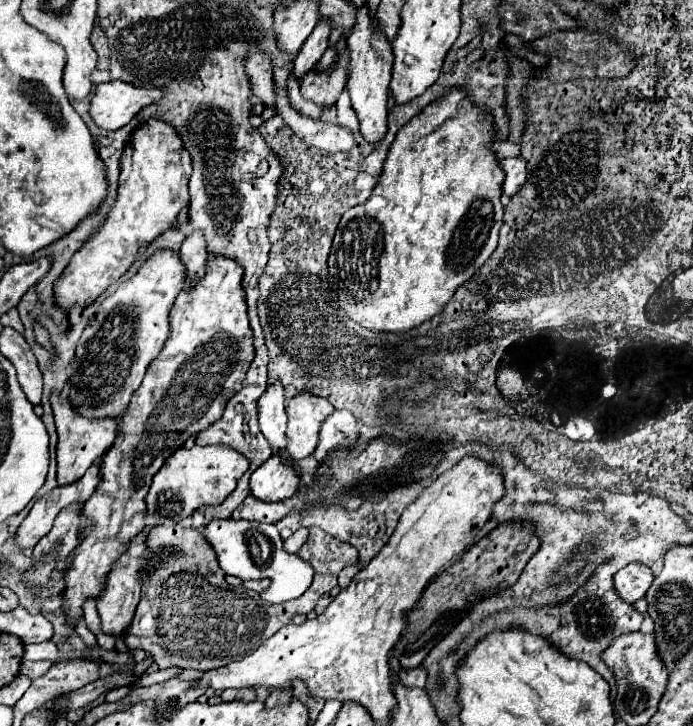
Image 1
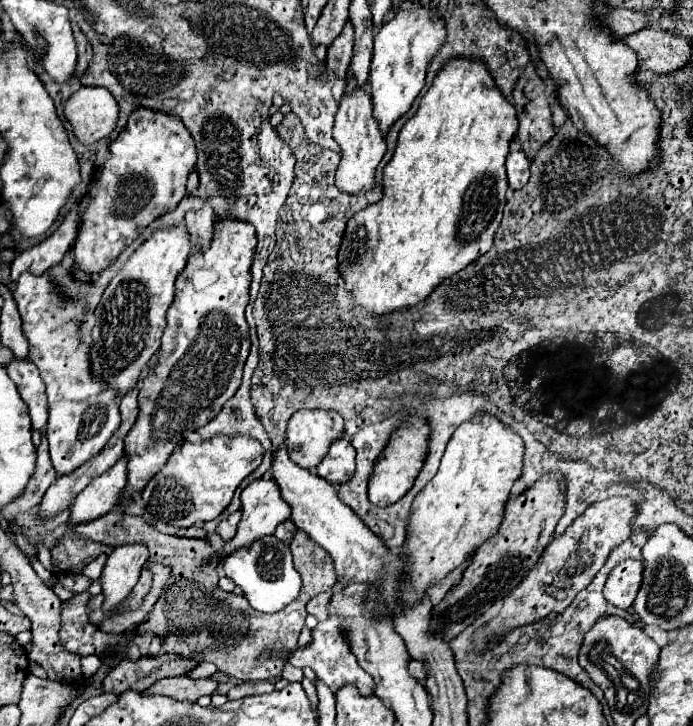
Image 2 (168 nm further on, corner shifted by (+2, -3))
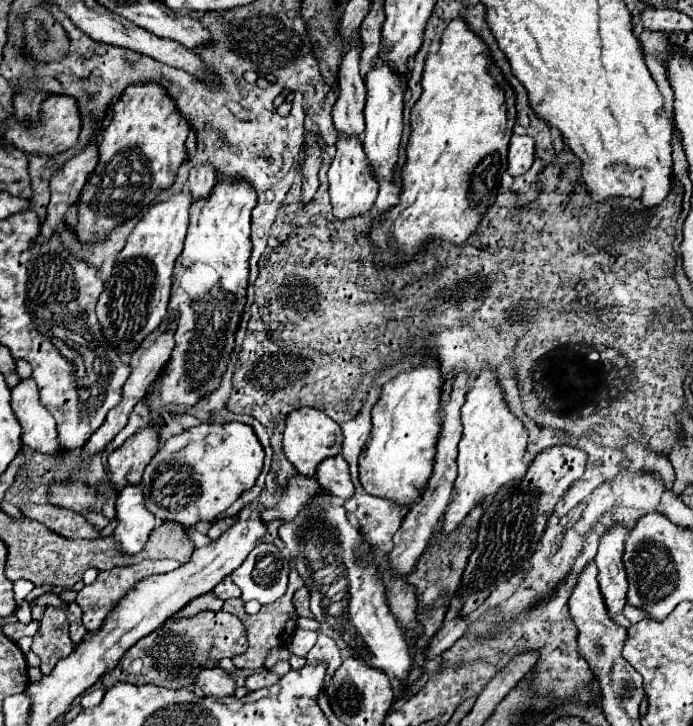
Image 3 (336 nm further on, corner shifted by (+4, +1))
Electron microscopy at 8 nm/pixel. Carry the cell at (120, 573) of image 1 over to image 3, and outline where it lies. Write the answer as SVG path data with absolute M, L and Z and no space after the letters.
M127 486L117 496L117 518L119 526L113 538L121 544L125 554L137 554L145 548L149 534L155 528L155 516L145 508L143 494L139 486Z

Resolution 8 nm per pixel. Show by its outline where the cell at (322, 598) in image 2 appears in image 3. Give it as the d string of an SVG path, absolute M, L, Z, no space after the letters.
M301 588L301 590L295 592L293 604L295 604L295 608L297 608L297 612L299 612L301 616L313 618L313 614L311 614L311 610L309 610L309 590L307 590L307 588Z

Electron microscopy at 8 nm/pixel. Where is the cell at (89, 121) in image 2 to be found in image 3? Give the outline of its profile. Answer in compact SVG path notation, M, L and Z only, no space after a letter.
M49 96L41 106L41 118L39 126L33 130L27 130L23 124L15 124L3 138L5 144L13 144L15 148L23 152L37 152L37 154L57 154L73 148L81 134L81 114L77 100L73 96Z

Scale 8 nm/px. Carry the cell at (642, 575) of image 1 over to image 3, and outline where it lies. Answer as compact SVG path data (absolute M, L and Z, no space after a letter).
M623 526L609 530L601 538L599 552L595 558L595 564L599 568L599 588L611 614L619 614L627 604L627 572L623 566L625 536L627 530Z

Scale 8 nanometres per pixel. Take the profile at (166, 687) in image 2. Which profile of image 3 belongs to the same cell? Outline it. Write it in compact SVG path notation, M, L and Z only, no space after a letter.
M201 668L193 686L201 688L205 696L229 696L235 690L233 678L221 668Z

